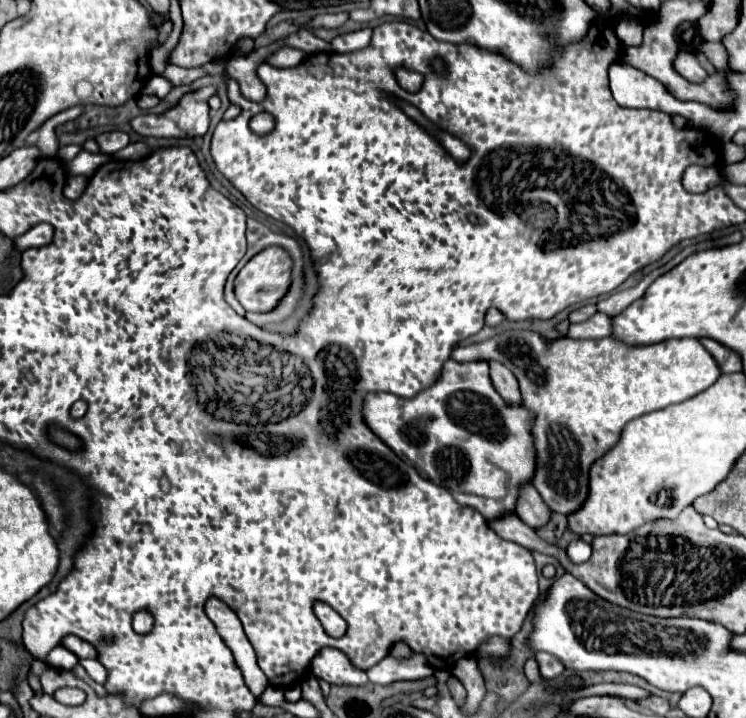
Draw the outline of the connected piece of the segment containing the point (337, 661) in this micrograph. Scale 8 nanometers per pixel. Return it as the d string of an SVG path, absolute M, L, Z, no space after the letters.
M322 648L318 656L314 656L310 664L310 672L316 678L326 680L328 684L352 684L352 686L364 686L368 682L366 672L360 668L356 670L350 660L346 660L346 654L338 652L336 648Z

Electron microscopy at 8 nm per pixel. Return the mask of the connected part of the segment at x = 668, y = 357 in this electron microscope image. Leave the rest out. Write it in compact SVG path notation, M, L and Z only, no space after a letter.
M502 330L500 334L470 346L460 346L452 354L454 360L498 360L508 366L520 382L522 404L534 414L532 440L536 450L536 470L532 476L534 488L540 492L542 500L552 512L572 514L582 506L588 494L588 468L590 464L608 452L620 436L626 422L678 404L696 396L716 382L720 370L706 352L698 338L678 338L666 340L650 346L626 346L618 340L568 340L558 338L552 346L544 344L544 338L532 330Z

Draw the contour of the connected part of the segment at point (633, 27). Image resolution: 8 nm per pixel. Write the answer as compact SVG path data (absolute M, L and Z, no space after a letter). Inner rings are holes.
M619 18L615 26L616 35L626 46L639 46L643 40L643 26L633 18Z

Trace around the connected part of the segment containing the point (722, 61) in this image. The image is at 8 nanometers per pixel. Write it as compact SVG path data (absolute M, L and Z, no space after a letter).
M704 42L702 50L710 58L710 62L718 68L718 72L730 72L730 68L726 64L728 56L726 56L726 50L724 50L724 46L720 42Z

